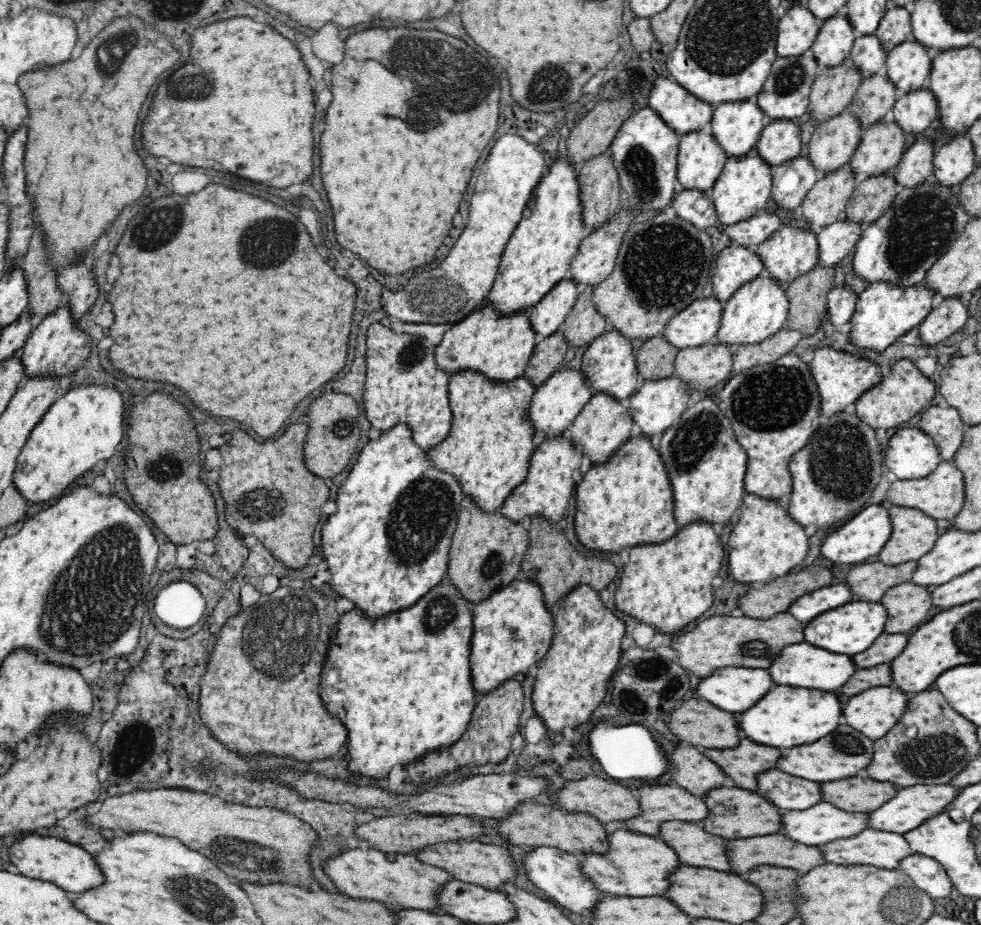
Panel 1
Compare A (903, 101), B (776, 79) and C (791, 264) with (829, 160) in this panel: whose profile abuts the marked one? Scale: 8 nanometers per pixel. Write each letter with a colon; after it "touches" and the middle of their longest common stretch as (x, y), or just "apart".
A: apart
B: apart
C: apart

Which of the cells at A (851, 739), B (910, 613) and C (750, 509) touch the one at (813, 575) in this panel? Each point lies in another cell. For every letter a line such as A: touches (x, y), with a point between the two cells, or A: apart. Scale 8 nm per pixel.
A: apart
B: apart
C: touches (769, 582)

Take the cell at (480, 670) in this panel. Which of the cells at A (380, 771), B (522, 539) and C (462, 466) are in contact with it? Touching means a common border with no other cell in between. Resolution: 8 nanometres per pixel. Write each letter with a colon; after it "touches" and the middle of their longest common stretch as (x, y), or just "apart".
A: touches (469, 651)
B: touches (494, 592)
C: apart

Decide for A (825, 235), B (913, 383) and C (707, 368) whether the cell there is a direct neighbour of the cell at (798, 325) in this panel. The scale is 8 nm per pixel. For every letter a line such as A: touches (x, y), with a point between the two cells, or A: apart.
A: touches (825, 267)
B: apart
C: apart

